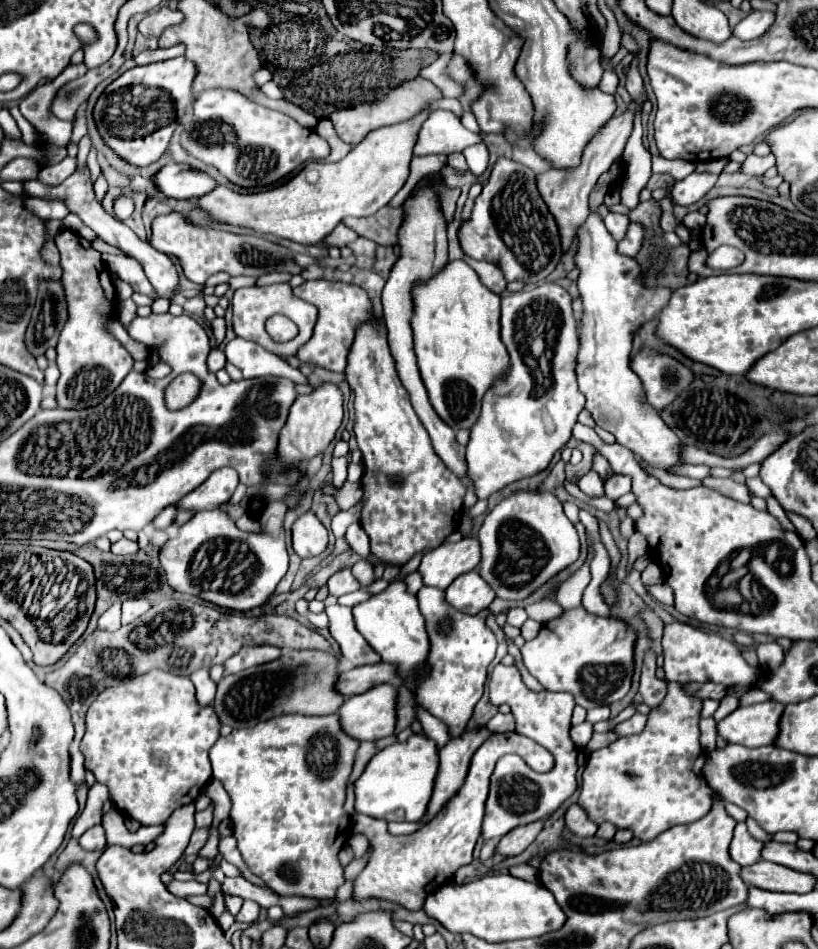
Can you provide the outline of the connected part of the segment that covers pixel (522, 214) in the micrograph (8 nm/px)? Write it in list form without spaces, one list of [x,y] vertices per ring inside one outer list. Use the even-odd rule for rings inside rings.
[[[505,157],[495,163],[489,183],[475,199],[469,219],[459,229],[459,241],[463,253],[471,259],[501,263],[507,281],[541,281],[561,259],[559,229],[537,191],[535,173]]]

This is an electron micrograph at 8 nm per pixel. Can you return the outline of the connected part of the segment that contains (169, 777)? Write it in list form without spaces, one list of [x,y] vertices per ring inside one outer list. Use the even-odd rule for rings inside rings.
[[[157,669],[101,691],[85,715],[85,727],[81,741],[85,769],[91,771],[99,783],[109,787],[113,805],[141,825],[165,823],[177,807],[193,803],[203,793],[211,779],[209,749],[221,737],[221,721],[213,711],[213,703],[199,705],[193,681]]]

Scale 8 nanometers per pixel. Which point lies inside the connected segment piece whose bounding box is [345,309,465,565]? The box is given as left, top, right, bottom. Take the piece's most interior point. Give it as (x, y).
(426, 506)

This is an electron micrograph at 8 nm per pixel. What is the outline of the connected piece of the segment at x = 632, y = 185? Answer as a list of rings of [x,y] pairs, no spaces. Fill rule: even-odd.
[[[641,112],[635,115],[633,133],[623,151],[625,179],[621,185],[621,203],[629,209],[639,205],[639,193],[651,177],[651,153],[643,147]]]

